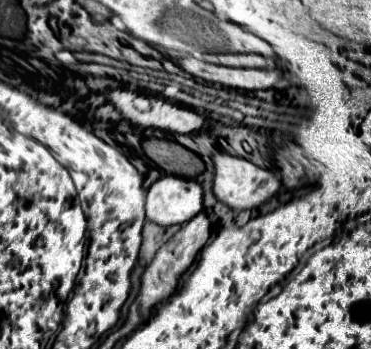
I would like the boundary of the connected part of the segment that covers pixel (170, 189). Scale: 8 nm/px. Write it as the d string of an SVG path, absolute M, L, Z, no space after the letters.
M163 175L147 189L147 219L157 225L185 223L201 209L203 189L193 179Z

